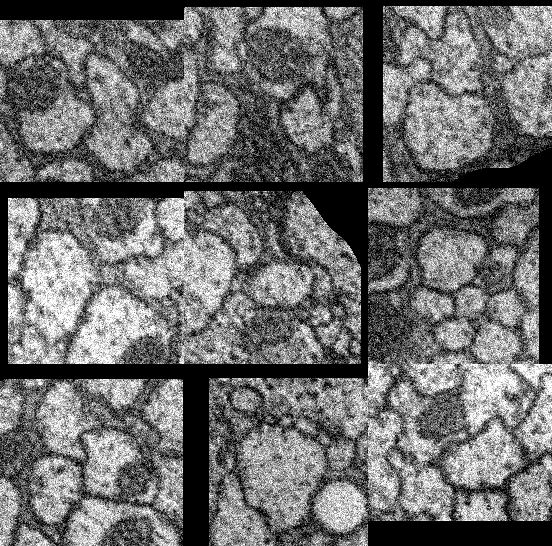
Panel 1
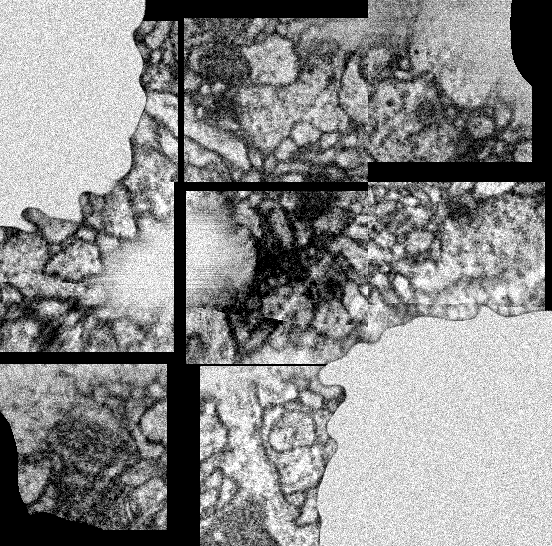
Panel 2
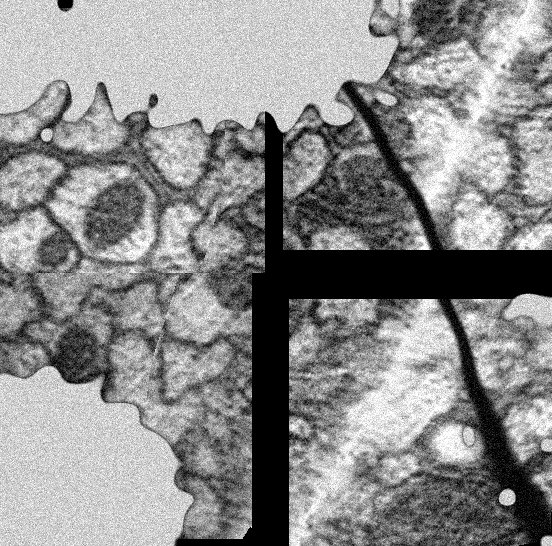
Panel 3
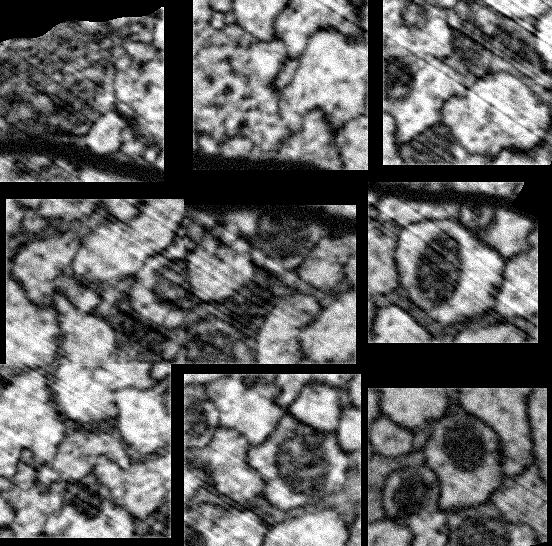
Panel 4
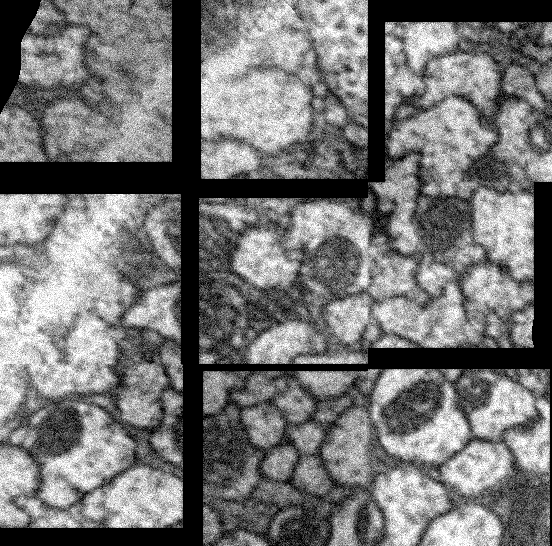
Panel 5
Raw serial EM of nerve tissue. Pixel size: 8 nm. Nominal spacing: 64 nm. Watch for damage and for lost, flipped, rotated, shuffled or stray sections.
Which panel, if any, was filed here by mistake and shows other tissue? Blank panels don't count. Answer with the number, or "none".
2

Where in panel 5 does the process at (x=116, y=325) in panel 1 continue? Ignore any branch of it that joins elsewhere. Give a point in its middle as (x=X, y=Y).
(x=79, y=446)

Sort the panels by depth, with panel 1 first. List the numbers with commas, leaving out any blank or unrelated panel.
1, 3, 4, 5

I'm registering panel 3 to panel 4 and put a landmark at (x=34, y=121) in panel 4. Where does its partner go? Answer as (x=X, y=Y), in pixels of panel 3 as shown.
(x=473, y=496)

